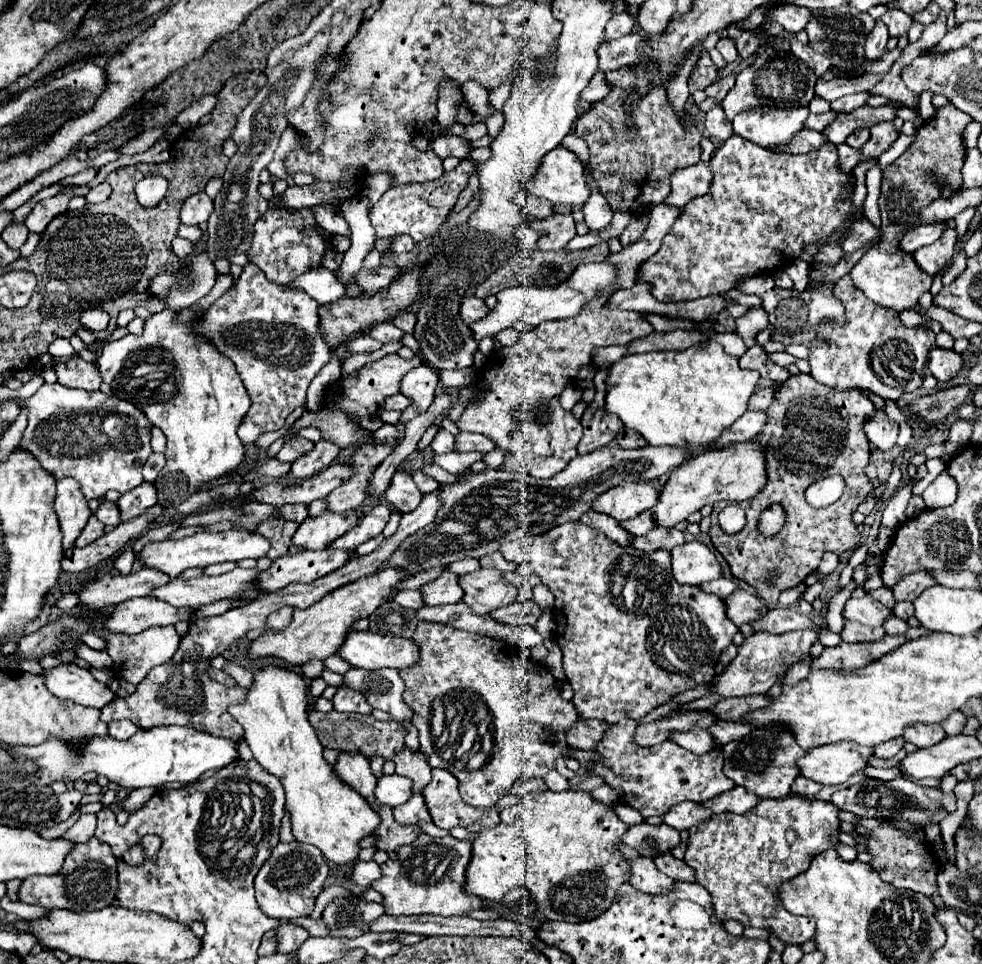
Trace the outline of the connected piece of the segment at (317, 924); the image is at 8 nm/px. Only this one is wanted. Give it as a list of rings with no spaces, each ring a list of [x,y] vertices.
[[[301,918],[301,920],[289,920],[295,926],[305,928],[311,936],[329,936],[329,928],[327,924],[323,924],[323,920],[313,920],[313,918]]]

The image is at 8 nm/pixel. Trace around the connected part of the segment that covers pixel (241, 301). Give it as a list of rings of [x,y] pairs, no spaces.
[[[245,264],[239,276],[237,286],[233,286],[227,294],[223,294],[213,306],[205,312],[203,320],[195,326],[195,330],[209,340],[215,342],[221,354],[229,356],[237,372],[249,392],[251,408],[237,429],[237,434],[243,444],[253,443],[262,433],[279,430],[285,418],[299,406],[305,404],[305,394],[311,380],[317,372],[329,362],[329,348],[319,330],[319,302],[309,298],[301,290],[287,290],[281,284],[275,284],[265,278],[263,270],[255,264]]]

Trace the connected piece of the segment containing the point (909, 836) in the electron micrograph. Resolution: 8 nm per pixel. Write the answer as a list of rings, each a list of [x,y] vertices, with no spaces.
[[[883,820],[883,826],[863,834],[865,850],[871,854],[869,866],[879,872],[883,882],[893,884],[899,890],[933,896],[937,892],[939,866],[935,866],[935,856],[925,842],[917,838],[917,832],[921,832],[921,828],[911,828],[911,824],[903,824],[903,820]]]

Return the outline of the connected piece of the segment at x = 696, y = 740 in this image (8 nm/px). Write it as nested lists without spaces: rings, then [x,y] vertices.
[[[689,728],[689,730],[681,730],[681,732],[675,730],[675,732],[671,732],[669,740],[695,754],[705,754],[713,748],[713,738],[703,728]]]

